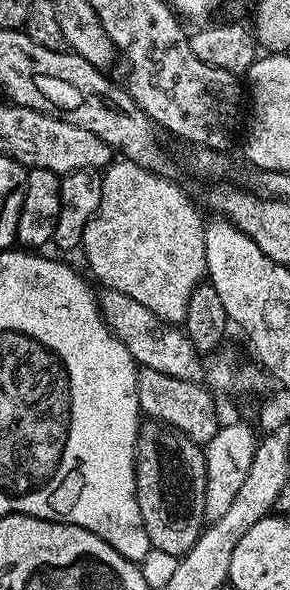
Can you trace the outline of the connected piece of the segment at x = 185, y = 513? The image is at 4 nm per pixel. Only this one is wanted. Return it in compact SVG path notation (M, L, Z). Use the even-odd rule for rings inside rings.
M145 420L136 440L136 498L146 535L158 554L179 559L194 547L206 528L203 497L206 495L205 450L170 425Z

